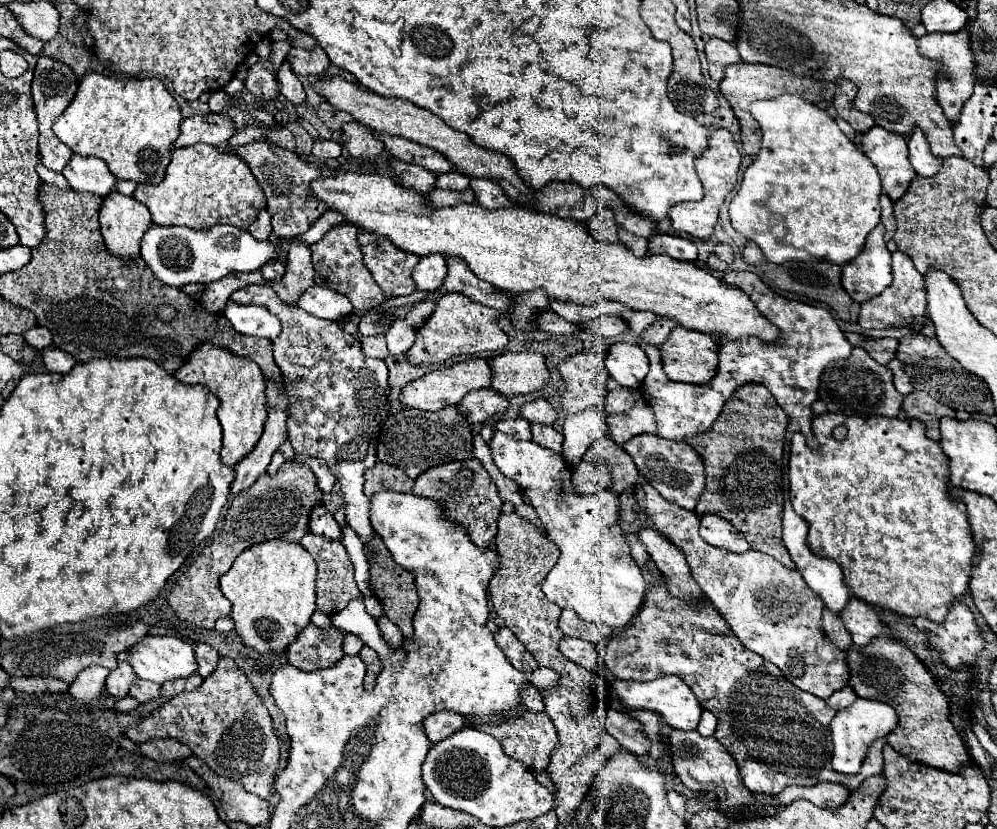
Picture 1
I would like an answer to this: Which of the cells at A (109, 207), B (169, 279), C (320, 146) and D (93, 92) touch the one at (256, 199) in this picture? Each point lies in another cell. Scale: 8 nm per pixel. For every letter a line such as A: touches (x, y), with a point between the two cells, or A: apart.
A: touches (145, 207)
B: touches (201, 228)
C: apart
D: touches (163, 176)

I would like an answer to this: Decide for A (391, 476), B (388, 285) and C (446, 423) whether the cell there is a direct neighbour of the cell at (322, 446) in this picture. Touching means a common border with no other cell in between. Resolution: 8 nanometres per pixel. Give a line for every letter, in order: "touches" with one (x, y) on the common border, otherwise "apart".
A: touches (364, 479)
B: apart
C: touches (377, 436)

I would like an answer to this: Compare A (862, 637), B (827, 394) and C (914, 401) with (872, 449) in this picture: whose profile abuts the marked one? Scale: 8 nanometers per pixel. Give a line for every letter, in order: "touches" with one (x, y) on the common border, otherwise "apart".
A: touches (866, 603)
B: touches (861, 416)
C: touches (923, 427)

